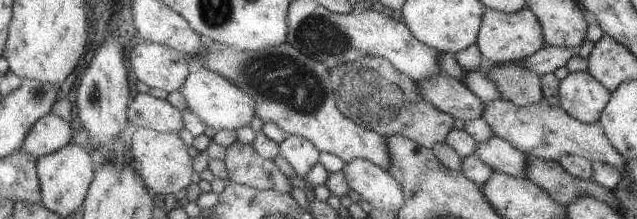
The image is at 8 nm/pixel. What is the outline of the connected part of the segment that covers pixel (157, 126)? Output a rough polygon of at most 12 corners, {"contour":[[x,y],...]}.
{"contour":[[137,93],[128,115],[137,127],[185,129],[181,109]]}

